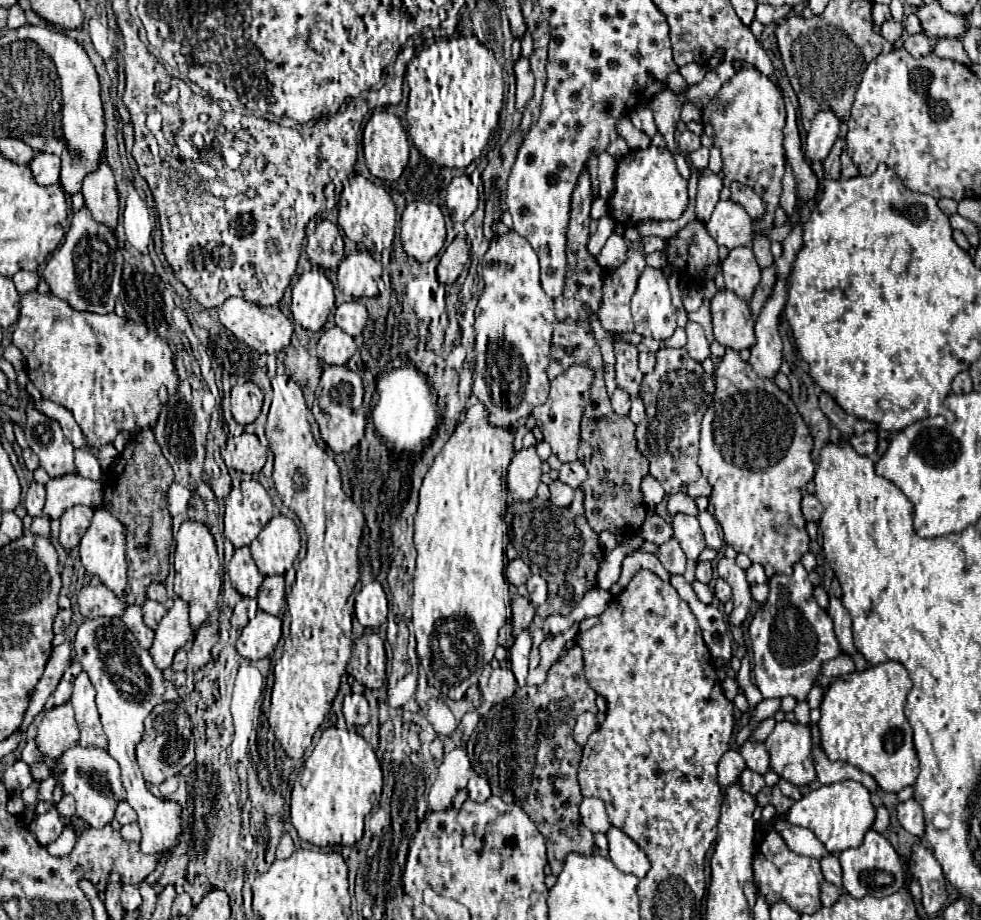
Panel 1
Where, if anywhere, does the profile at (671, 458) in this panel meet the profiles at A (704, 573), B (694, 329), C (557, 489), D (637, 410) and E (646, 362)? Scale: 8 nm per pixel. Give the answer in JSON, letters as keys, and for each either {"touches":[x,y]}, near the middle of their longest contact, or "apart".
{"A":"apart","B":{"touches":[691,356]},"C":"apart","D":{"touches":[644,408]},"E":{"touches":[654,365]}}

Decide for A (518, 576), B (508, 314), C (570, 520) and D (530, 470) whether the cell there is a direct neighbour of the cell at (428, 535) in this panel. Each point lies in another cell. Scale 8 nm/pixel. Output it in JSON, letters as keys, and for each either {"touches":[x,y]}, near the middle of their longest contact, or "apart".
{"A":{"touches":[505,574]},"B":{"touches":[489,417]},"C":{"touches":[506,522]},"D":{"touches":[505,475]}}

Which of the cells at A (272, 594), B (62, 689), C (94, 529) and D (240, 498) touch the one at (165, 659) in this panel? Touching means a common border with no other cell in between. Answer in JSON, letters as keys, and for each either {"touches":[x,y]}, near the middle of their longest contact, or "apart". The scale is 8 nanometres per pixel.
{"A":"apart","B":"apart","C":"apart","D":"apart"}

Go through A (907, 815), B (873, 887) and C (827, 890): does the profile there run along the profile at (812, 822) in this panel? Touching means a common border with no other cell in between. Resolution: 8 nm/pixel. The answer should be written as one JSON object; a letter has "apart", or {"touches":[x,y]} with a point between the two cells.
{"A":"apart","B":{"touches":[859,844]},"C":"apart"}

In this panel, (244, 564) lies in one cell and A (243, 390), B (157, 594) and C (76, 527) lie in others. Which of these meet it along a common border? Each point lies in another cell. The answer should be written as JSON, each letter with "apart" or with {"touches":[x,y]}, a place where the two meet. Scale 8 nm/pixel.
{"A":"apart","B":"apart","C":"apart"}

